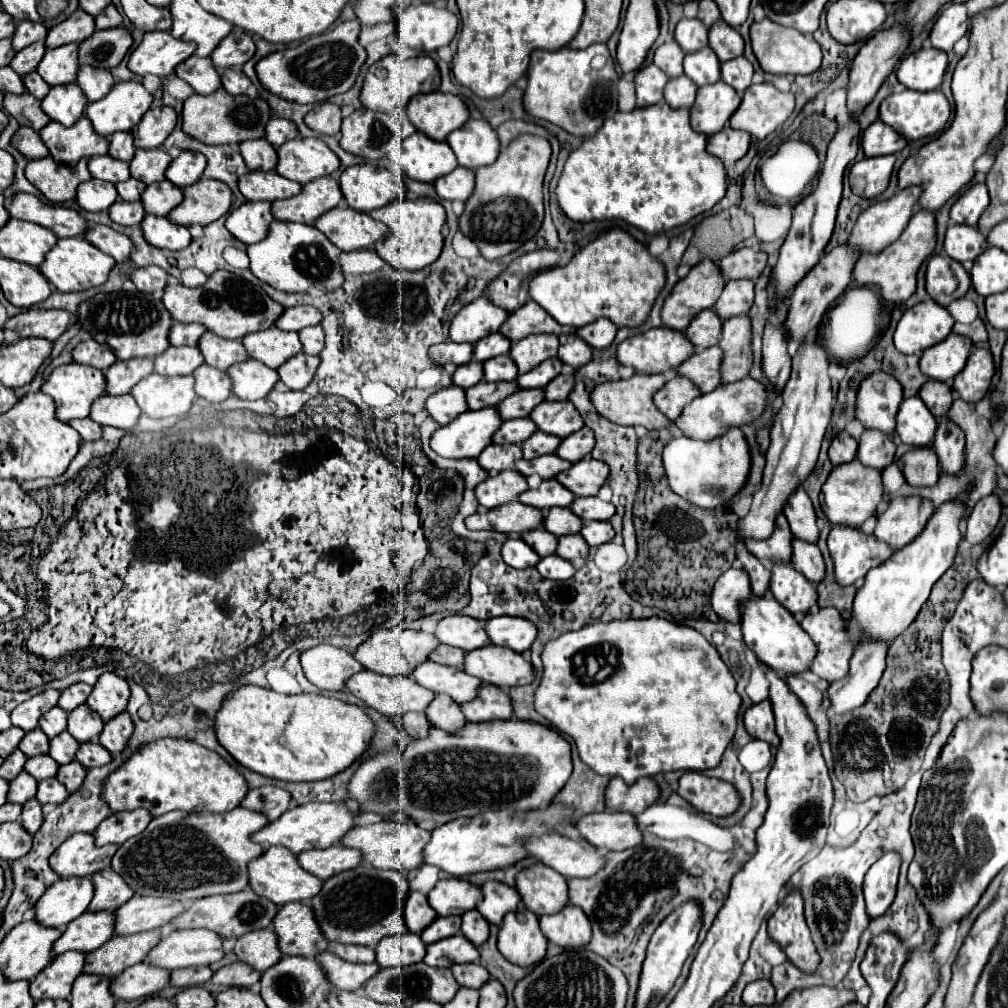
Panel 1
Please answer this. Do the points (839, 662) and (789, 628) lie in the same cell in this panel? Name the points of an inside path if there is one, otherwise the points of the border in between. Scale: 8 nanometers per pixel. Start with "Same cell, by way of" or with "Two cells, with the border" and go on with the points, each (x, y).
Two cells, with the border (799, 619), (804, 632), (808, 633), (808, 636), (815, 642), (817, 648), (817, 654), (815, 658), (812, 658), (810, 670)

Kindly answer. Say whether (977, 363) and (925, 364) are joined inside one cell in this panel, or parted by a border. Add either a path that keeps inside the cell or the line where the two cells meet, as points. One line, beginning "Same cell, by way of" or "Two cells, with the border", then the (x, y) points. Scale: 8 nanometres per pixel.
Two cells, with the border (951, 385), (952, 380), (965, 368), (967, 359), (969, 358), (972, 348), (974, 347)

